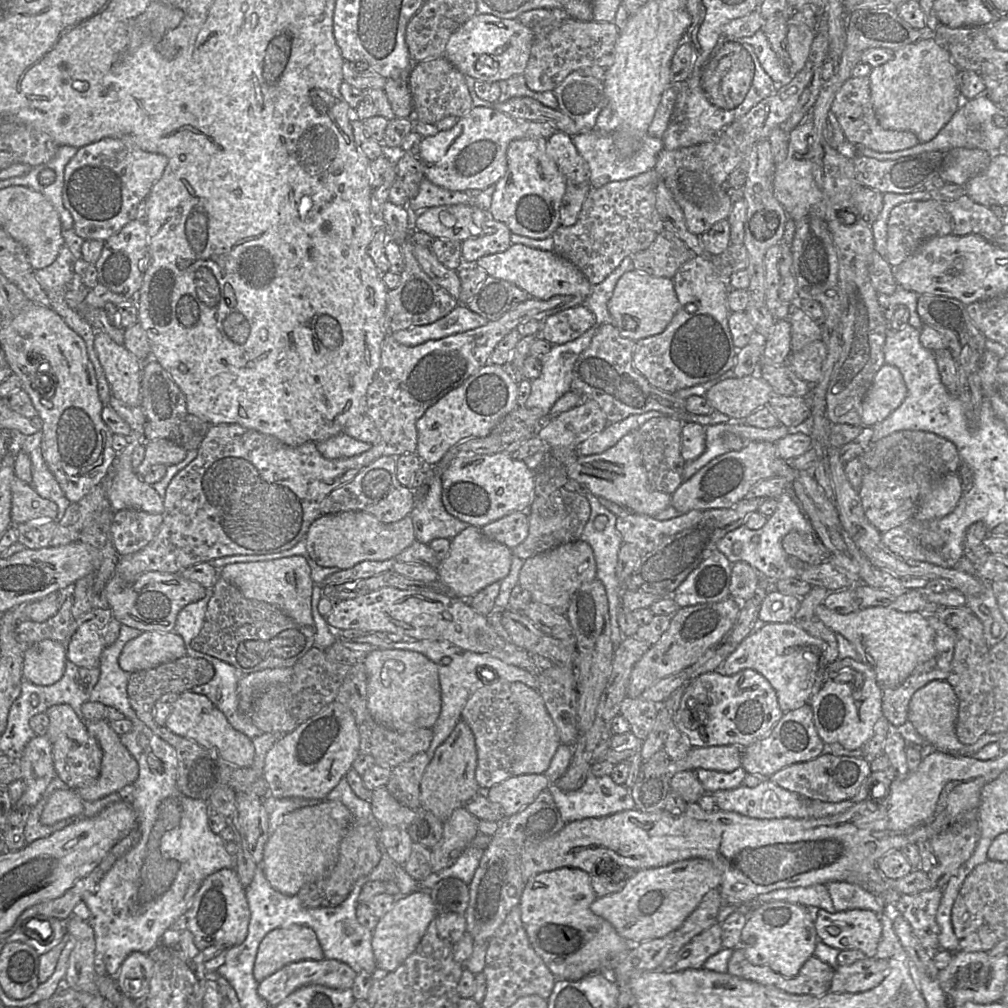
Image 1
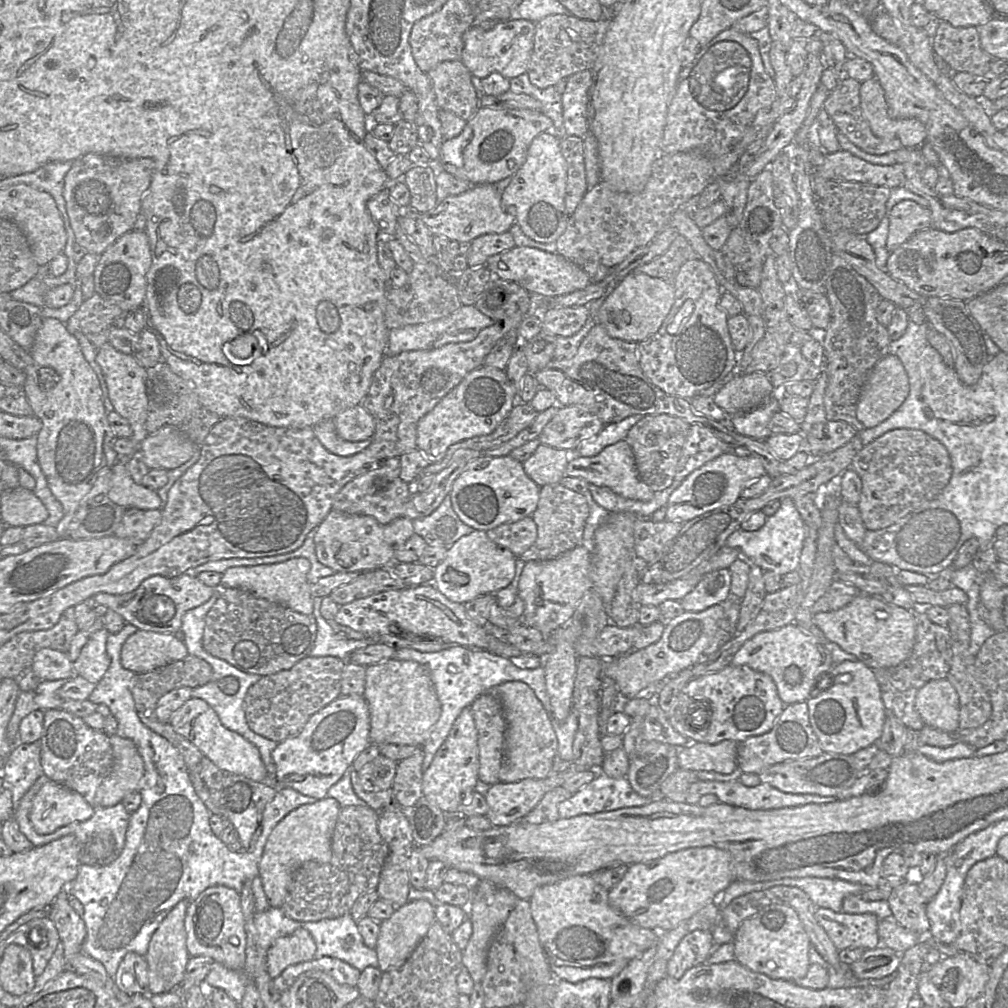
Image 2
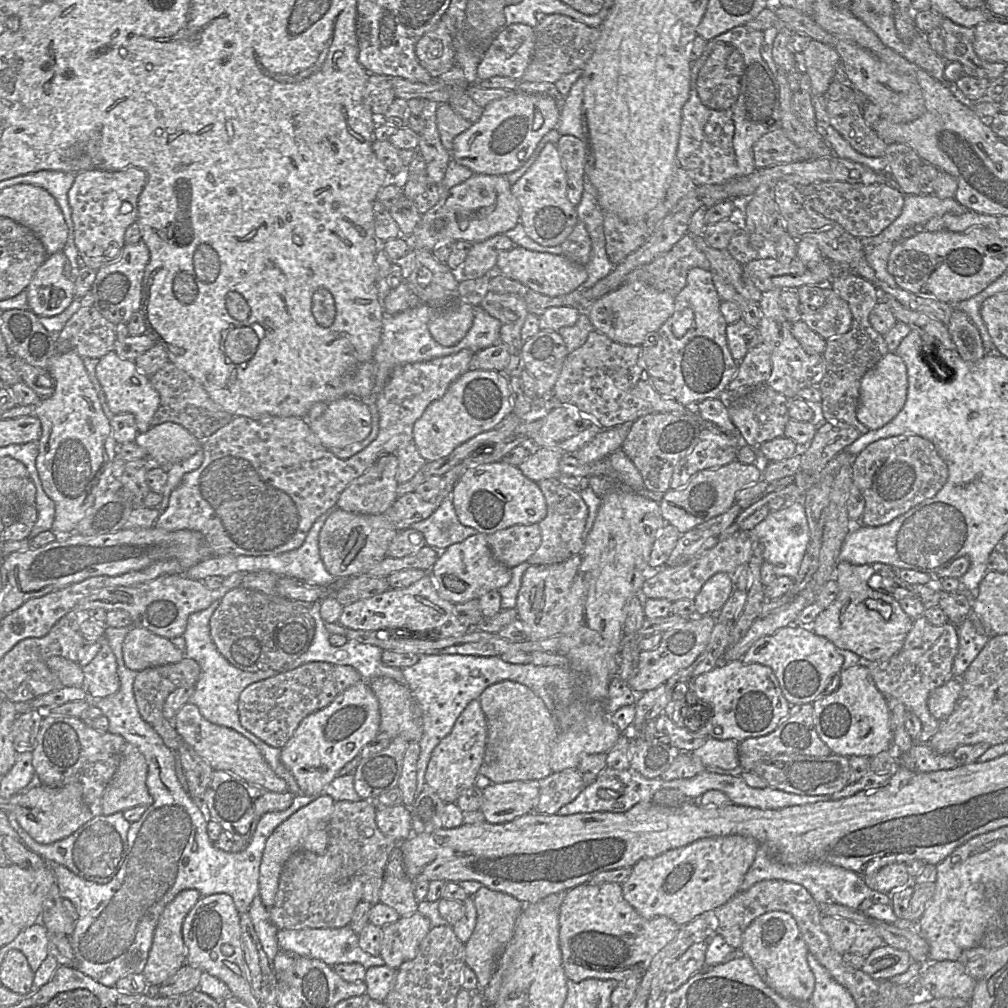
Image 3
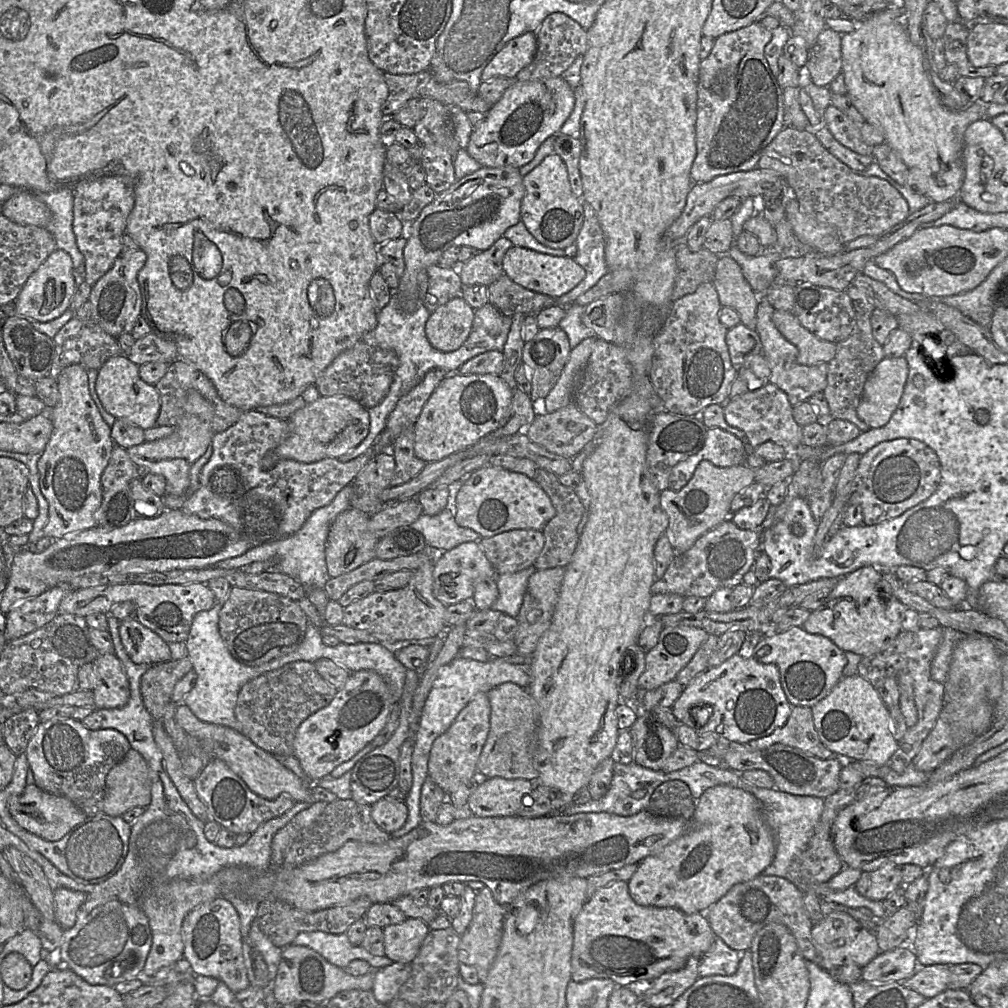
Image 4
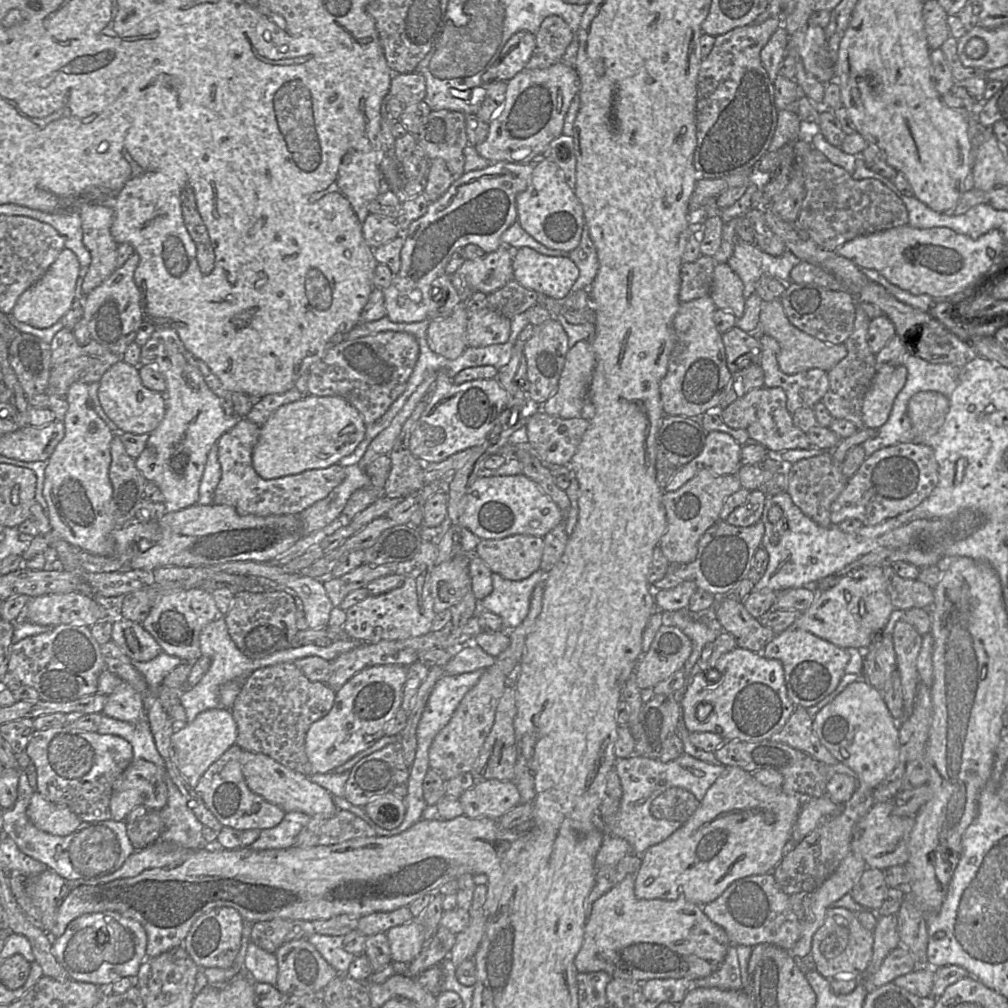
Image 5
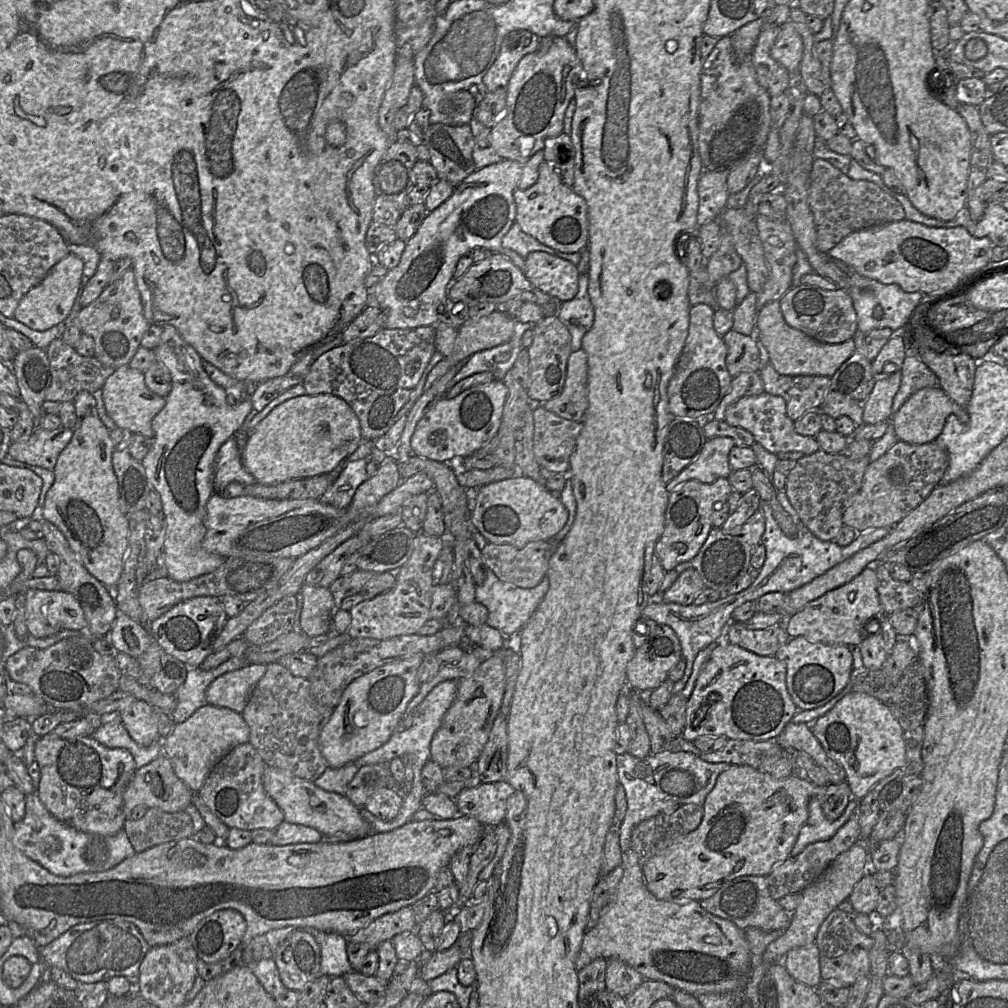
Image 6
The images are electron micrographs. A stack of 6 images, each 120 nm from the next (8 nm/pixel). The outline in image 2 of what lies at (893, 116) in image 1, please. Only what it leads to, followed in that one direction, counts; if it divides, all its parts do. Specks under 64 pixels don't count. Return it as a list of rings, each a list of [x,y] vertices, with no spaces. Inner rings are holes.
[[[875,76],[861,84],[860,100],[863,115],[875,136],[897,140],[905,148],[918,148],[926,141],[922,122],[915,118],[890,117],[884,90]]]

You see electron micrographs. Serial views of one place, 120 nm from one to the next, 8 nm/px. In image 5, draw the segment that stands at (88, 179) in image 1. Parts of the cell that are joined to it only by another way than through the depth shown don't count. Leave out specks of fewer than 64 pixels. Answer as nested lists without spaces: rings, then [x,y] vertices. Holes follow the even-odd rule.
[[[88,203],[79,210],[82,241],[91,255],[82,283],[84,297],[105,281],[115,270],[117,245],[111,234],[114,211],[109,206]]]

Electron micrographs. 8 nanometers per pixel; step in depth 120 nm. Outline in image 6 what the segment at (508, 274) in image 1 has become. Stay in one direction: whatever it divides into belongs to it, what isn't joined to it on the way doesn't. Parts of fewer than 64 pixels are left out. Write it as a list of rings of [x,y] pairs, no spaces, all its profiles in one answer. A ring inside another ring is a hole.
[[[542,251],[530,252],[524,261],[523,273],[535,288],[559,303],[576,296],[579,272],[573,263]]]

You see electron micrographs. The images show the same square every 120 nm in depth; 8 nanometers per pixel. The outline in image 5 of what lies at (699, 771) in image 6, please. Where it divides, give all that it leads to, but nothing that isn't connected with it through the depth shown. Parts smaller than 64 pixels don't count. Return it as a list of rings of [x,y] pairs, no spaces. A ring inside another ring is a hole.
[[[683,753],[664,763],[638,755],[616,757],[614,761],[622,786],[618,812],[607,822],[607,834],[625,839],[632,853],[642,858],[645,851],[677,831],[697,810],[709,787],[725,770],[724,765],[714,765]]]

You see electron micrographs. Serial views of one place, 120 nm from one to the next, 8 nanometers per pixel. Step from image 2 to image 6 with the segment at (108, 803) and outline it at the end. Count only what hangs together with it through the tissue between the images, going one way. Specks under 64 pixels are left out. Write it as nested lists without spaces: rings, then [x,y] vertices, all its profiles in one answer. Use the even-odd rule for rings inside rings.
[[[161,755],[149,764],[136,769],[123,794],[123,812],[127,819],[138,805],[146,806],[148,809],[159,808],[169,813],[180,812],[192,804],[193,796],[194,792],[176,776],[170,760]]]

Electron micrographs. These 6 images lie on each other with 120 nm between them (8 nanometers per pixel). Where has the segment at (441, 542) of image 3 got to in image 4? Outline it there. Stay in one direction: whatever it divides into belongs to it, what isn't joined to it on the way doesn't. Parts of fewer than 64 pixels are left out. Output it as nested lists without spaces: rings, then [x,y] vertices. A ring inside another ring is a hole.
[[[452,507],[437,515],[422,514],[410,526],[424,536],[428,548],[438,553],[481,538],[477,532],[456,523]]]

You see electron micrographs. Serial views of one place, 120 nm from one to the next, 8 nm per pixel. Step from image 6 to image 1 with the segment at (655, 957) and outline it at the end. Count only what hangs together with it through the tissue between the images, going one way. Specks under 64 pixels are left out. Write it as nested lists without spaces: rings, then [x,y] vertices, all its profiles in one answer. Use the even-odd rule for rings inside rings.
[[[563,867],[541,872],[525,883],[519,902],[521,920],[532,947],[557,979],[578,981],[599,972],[607,965],[611,955],[628,954],[633,945],[621,937],[610,922],[591,911],[590,905],[596,899],[597,895],[591,885],[591,875],[579,868]]]

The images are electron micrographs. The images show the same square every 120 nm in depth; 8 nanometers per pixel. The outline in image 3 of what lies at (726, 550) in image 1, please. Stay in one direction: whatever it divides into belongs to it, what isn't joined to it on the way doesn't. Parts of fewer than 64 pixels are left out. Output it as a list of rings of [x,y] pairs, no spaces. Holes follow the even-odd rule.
[[[787,501],[780,510],[770,511],[768,516],[752,530],[743,532],[748,533],[752,540],[757,540],[763,545],[763,559],[773,566],[773,571],[777,577],[787,576],[794,579],[797,576],[810,542],[810,531],[802,501]]]

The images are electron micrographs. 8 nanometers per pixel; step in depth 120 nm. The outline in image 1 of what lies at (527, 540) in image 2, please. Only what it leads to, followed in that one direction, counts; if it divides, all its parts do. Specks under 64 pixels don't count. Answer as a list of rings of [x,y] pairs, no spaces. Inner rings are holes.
[[[523,511],[512,512],[480,529],[486,537],[512,549],[526,539],[529,531],[529,516]]]

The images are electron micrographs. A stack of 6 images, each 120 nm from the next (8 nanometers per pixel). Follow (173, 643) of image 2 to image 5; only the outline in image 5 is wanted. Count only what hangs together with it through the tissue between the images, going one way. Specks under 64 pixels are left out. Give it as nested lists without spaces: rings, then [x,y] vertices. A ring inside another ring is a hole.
[[[118,617],[113,622],[112,640],[131,659],[146,662],[162,653],[162,648],[154,637],[135,621]]]

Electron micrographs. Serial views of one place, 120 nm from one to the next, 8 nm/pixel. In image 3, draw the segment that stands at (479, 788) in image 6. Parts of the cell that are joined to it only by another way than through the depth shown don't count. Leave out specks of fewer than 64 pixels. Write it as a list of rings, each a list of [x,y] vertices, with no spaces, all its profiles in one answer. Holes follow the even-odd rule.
[[[538,780],[491,783],[482,789],[482,805],[479,810],[488,823],[510,822],[519,816],[533,812],[539,794]]]

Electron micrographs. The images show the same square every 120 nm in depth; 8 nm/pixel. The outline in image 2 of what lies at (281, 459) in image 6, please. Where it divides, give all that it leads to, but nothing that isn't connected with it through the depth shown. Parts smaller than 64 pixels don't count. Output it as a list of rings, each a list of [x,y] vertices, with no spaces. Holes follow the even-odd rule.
[[[362,404],[340,412],[333,420],[338,436],[346,441],[363,441],[375,433],[374,418]]]

